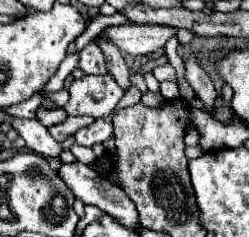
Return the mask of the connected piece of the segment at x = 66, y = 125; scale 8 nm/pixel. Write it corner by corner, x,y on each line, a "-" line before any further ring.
82,115
82,117
68,117
64,123
60,123
60,125
52,125
48,131
50,131
50,135
54,137
54,135
58,135
58,133
76,133
78,129
82,129
82,127
88,127
88,125
92,125
94,123
94,117
88,117
88,115

